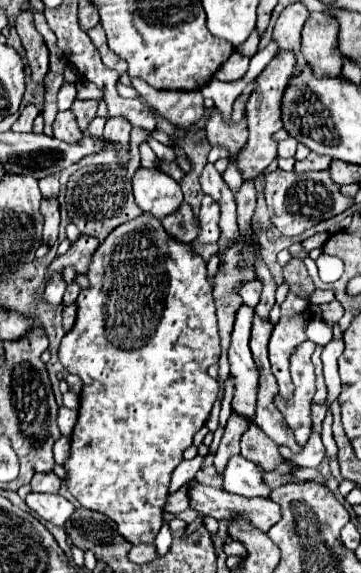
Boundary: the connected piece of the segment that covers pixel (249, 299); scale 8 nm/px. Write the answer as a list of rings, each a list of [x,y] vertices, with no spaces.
[[[242,281],[240,283],[240,289],[238,289],[238,295],[242,297],[242,301],[250,307],[256,307],[258,301],[260,301],[260,293],[262,293],[262,283],[260,281]]]

